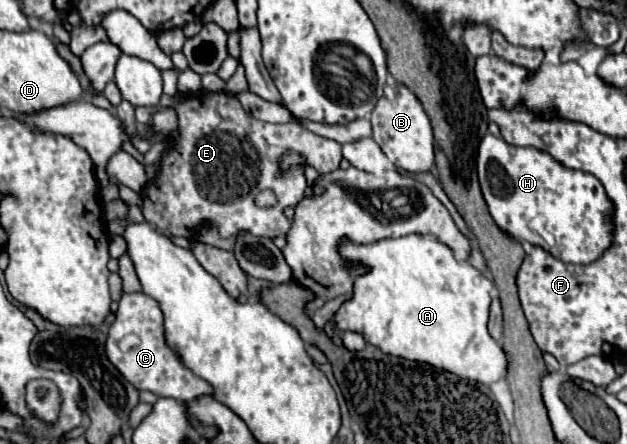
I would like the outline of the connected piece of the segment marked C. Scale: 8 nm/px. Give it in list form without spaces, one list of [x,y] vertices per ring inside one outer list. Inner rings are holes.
[[[131,293],[121,297],[119,311],[109,329],[105,349],[109,361],[139,391],[147,389],[157,397],[173,397],[183,403],[197,399],[199,395],[213,395],[213,387],[193,375],[187,367],[183,367],[173,355],[173,351],[167,347],[163,331],[163,313],[157,301],[145,293]],[[123,341],[129,341],[129,345],[123,345]]]

